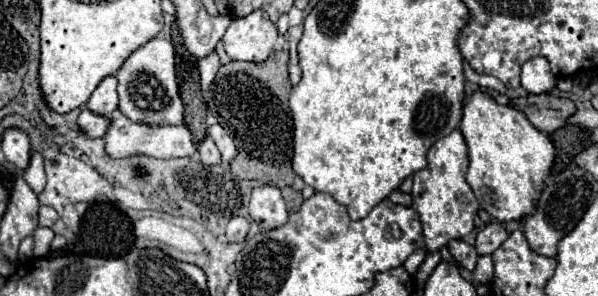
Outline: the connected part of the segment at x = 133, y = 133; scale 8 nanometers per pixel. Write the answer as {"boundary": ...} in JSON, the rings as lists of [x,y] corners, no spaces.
{"boundary":[[[119,110],[111,114],[111,124],[105,134],[105,148],[107,154],[113,158],[125,158],[135,154],[147,154],[153,158],[183,158],[183,156],[195,156],[197,146],[193,142],[193,136],[187,126],[147,126],[147,124],[135,124],[129,118],[125,118]]]}

